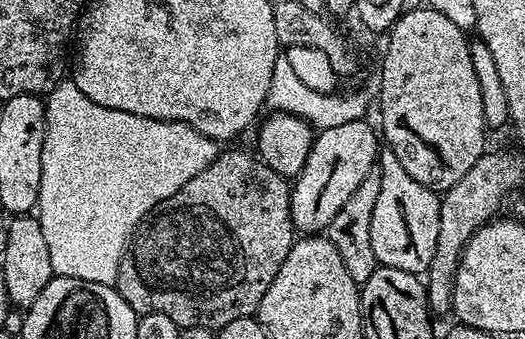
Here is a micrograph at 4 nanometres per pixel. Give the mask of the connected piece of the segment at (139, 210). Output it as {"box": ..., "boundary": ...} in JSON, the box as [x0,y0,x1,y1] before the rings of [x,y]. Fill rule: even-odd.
{"box":[36,80,220,286],"boundary":[[[72,80],[59,82],[49,94],[45,95],[44,101],[46,103],[46,139],[42,153],[42,183],[38,193],[36,217],[42,226],[44,240],[48,240],[48,252],[52,256],[52,268],[55,275],[64,278],[79,278],[85,282],[99,282],[105,286],[114,286],[118,280],[118,269],[122,263],[123,253],[134,231],[137,230],[138,223],[158,203],[168,200],[176,191],[184,188],[184,184],[188,184],[188,180],[192,180],[192,176],[204,172],[204,168],[208,168],[208,164],[212,164],[214,159],[218,157],[220,153],[219,143],[213,142],[210,138],[205,138],[203,134],[196,132],[186,122],[161,122],[155,118],[145,118],[112,108],[104,108],[100,104],[88,100],[88,96],[84,96],[84,92],[80,92],[80,88],[76,88],[76,84]]]}

